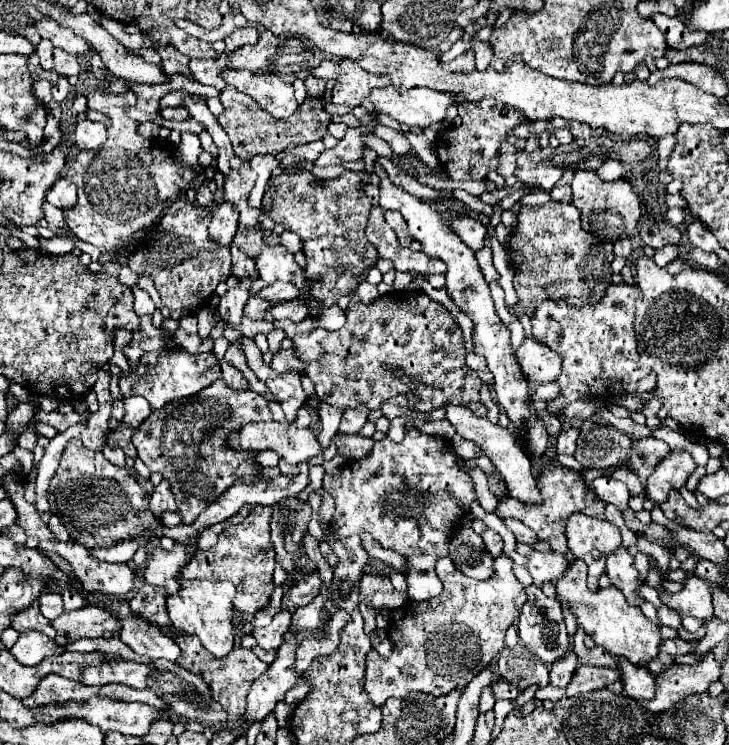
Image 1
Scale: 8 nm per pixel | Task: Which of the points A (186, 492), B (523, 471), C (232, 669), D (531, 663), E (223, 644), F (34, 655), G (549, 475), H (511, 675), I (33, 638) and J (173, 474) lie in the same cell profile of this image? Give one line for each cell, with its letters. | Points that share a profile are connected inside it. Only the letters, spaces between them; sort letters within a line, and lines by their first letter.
A J
B
C
D H
E
F I
G

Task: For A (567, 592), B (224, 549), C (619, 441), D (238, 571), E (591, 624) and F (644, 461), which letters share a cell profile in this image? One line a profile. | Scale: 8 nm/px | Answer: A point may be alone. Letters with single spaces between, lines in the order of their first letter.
A E
B D
C
F

